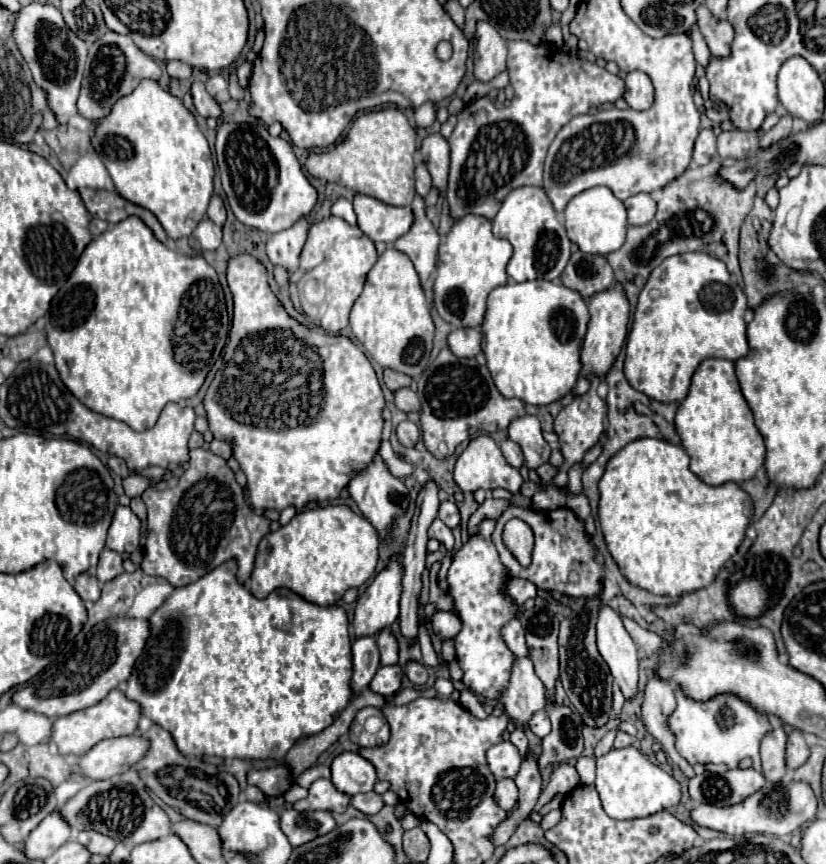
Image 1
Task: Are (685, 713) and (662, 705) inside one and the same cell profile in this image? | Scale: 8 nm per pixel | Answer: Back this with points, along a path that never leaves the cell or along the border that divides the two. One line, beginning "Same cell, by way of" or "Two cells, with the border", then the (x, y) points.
Two cells, with the border (675, 687), (676, 708), (674, 708), (674, 713), (669, 719), (670, 730), (673, 730), (676, 737), (676, 747), (679, 755), (695, 767)

